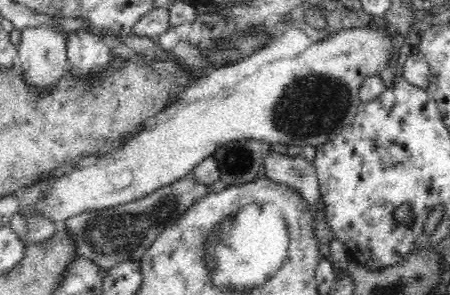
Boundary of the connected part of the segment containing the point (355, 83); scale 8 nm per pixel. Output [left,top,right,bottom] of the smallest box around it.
[34,24,403,226]

